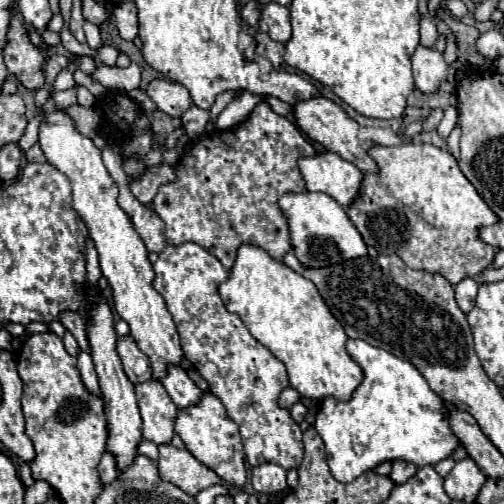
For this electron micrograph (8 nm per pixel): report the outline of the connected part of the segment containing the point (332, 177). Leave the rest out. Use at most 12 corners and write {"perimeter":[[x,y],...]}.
{"perimeter":[[326,151],[302,157],[308,191],[328,193],[342,207],[358,197],[364,175]]}

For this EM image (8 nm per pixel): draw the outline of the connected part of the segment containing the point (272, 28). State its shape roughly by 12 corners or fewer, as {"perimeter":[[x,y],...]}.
{"perimeter":[[268,3],[262,21],[274,41],[292,37],[290,11],[284,5]]}

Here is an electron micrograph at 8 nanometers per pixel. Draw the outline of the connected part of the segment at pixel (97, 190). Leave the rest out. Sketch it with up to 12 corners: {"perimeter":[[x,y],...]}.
{"perimeter":[[52,97],[40,145],[68,175],[152,377],[180,365],[180,335],[154,267],[118,205],[100,149]]}

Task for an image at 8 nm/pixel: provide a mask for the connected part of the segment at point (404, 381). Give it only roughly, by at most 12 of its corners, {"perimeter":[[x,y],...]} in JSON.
{"perimeter":[[350,339],[364,381],[314,423],[334,479],[460,439],[410,361]]}

